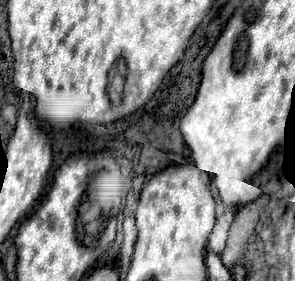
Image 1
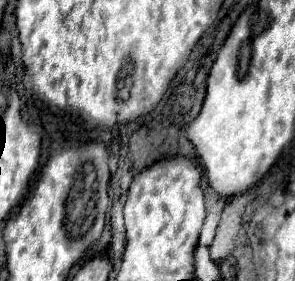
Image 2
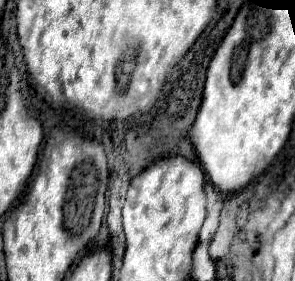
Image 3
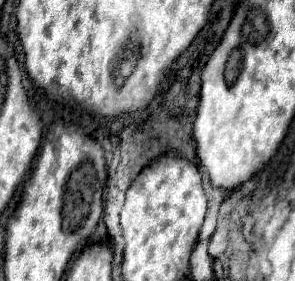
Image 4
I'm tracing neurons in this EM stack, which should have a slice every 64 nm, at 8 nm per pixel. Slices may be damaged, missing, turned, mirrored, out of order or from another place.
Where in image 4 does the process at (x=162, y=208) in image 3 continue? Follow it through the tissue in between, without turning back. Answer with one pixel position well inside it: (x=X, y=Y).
(x=164, y=209)

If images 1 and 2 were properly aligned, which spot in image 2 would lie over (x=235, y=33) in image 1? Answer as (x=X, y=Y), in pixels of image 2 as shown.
(x=245, y=37)

